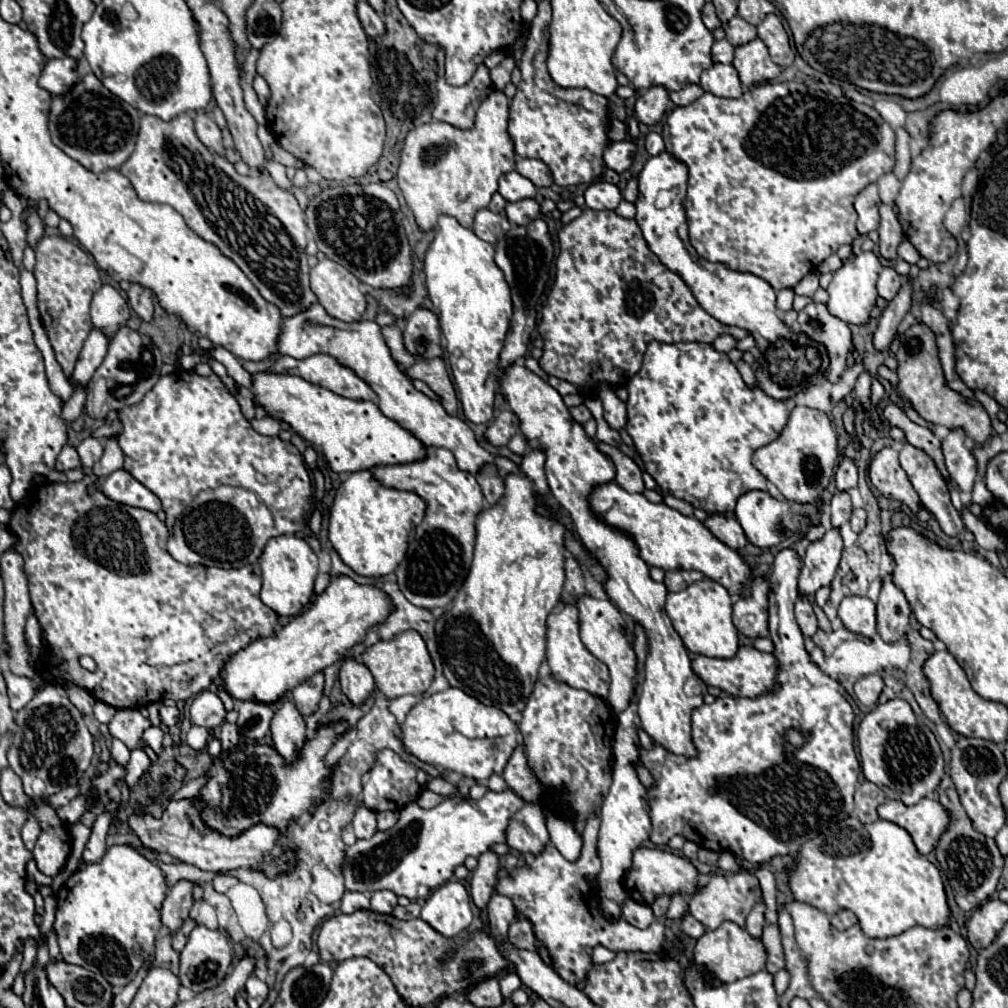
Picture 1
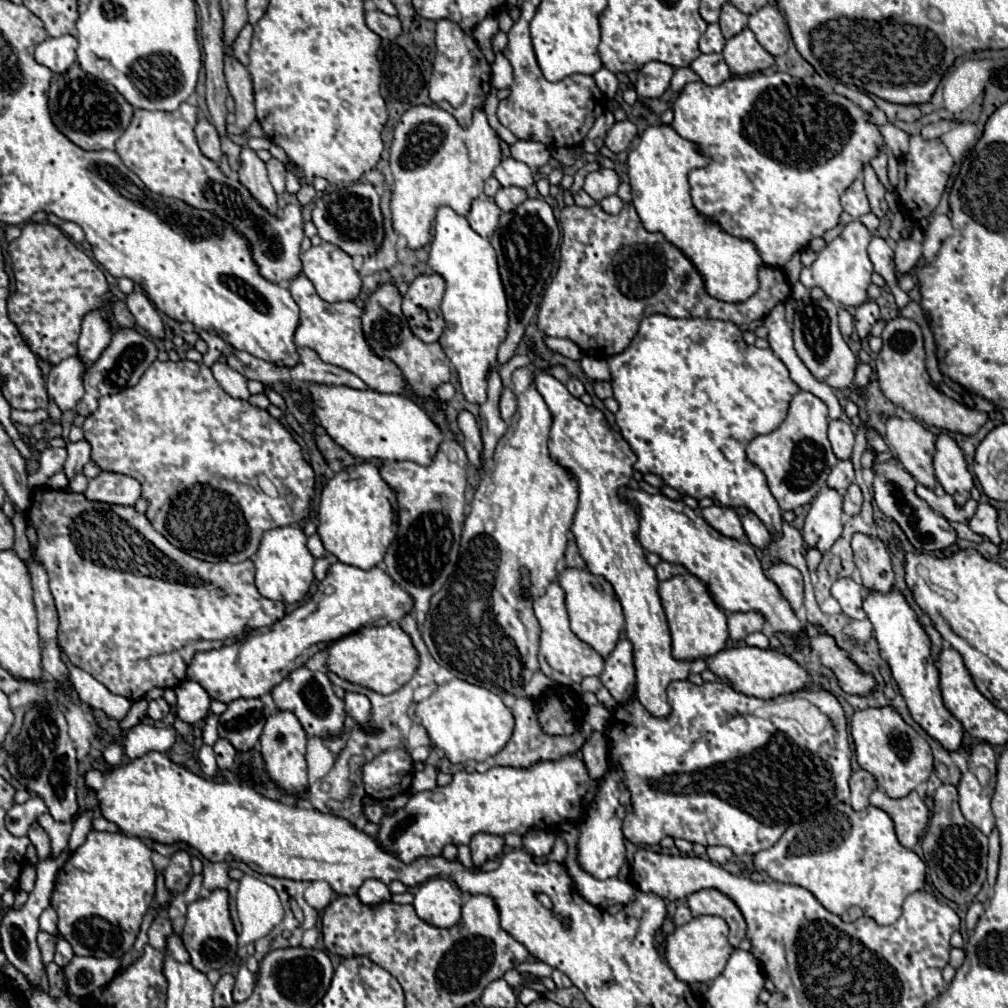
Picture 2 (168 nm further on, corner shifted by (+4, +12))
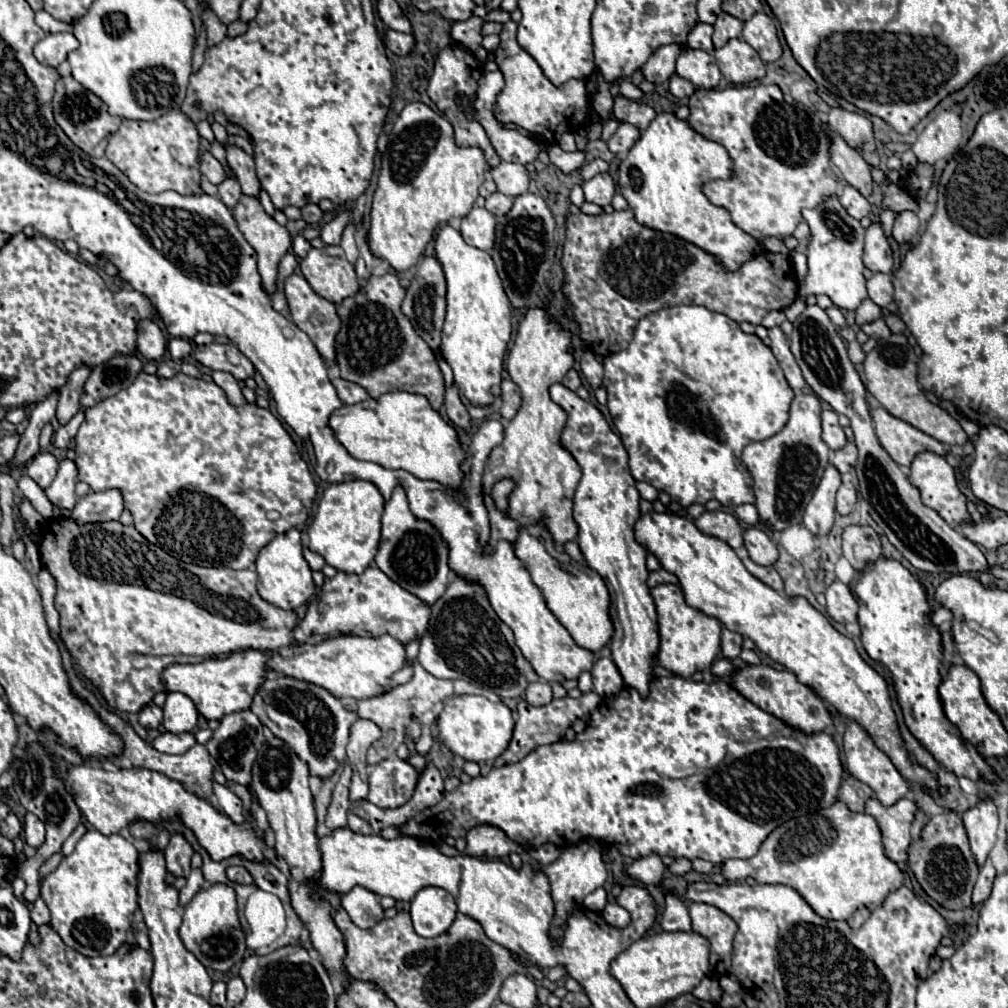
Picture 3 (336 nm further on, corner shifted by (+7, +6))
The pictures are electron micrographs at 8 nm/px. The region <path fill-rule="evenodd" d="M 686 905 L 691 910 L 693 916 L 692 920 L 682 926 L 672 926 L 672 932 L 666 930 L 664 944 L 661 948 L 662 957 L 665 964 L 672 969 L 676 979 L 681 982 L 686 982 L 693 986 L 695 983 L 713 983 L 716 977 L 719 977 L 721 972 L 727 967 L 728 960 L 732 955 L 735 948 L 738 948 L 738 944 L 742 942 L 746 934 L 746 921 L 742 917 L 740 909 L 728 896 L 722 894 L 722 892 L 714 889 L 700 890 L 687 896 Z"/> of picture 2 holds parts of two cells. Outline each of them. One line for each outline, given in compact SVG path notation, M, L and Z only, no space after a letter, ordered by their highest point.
M714 889L700 890L687 896L686 905L693 917L703 915L720 916L728 924L729 944L734 949L746 934L746 921L740 909L728 896Z
M703 915L693 917L682 926L672 926L672 932L666 930L661 948L665 964L672 969L676 979L693 986L695 983L713 983L716 977L727 967L734 948L729 944L728 924L720 916Z

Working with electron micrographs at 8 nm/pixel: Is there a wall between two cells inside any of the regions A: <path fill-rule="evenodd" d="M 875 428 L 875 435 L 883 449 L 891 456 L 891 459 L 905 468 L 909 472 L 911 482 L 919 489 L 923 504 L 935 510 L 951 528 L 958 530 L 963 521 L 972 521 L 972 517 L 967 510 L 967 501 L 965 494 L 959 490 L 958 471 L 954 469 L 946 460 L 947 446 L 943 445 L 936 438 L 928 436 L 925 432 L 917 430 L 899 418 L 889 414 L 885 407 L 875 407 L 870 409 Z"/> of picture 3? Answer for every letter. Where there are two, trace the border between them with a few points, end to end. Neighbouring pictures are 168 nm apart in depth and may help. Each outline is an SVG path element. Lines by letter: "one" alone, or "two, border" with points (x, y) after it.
A: two, border (945, 455), (928, 450), (921, 451), (912, 460), (908, 470)

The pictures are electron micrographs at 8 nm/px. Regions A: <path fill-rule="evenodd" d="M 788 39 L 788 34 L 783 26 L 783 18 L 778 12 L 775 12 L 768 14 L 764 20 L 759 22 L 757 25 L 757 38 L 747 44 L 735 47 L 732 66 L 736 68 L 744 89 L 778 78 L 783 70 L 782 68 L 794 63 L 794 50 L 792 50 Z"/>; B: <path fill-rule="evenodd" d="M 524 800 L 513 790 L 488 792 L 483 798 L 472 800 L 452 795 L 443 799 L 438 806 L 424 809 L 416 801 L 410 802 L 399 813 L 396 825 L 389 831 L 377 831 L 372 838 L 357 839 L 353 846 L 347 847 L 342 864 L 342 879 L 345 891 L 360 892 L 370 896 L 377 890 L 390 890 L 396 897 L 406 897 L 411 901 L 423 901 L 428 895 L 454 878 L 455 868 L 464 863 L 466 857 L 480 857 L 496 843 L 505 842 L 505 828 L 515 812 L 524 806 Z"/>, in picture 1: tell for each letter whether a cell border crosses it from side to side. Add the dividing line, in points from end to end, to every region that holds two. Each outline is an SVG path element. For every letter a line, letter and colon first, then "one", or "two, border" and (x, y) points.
A: two, border (757, 36), (767, 48), (771, 59), (781, 68)
B: one

